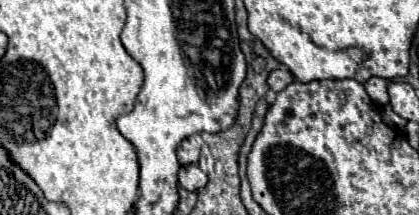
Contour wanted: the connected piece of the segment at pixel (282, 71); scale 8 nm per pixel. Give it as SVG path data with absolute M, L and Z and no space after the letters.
M277 68L275 72L271 72L267 84L269 84L269 88L271 88L273 92L281 92L281 90L285 90L293 80L295 80L295 78L293 78L293 74L291 74L287 68Z

